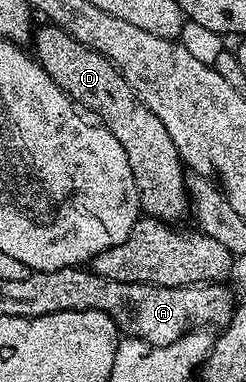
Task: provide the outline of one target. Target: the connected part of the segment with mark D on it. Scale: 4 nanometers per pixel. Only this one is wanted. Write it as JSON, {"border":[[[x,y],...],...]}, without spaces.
{"border":[[[48,22],[42,25],[42,28],[40,25],[32,33],[32,55],[42,70],[73,99],[73,103],[86,113],[94,112],[89,114],[104,124],[107,130],[111,130],[119,146],[127,150],[127,162],[131,162],[131,174],[135,174],[142,213],[157,220],[181,222],[191,208],[187,169],[181,163],[179,150],[175,150],[175,142],[171,142],[171,134],[167,134],[163,122],[151,114],[151,110],[123,78],[121,71],[103,53],[83,46],[83,42],[59,26]]]}

